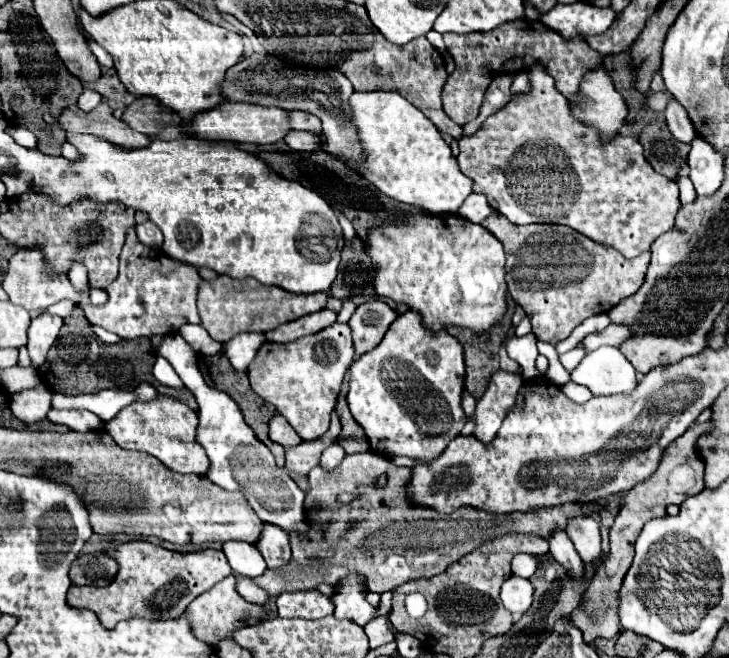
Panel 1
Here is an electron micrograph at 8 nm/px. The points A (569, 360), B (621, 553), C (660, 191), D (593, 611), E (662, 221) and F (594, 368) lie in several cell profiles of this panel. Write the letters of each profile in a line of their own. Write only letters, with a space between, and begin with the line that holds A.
A
B D
C E
F

